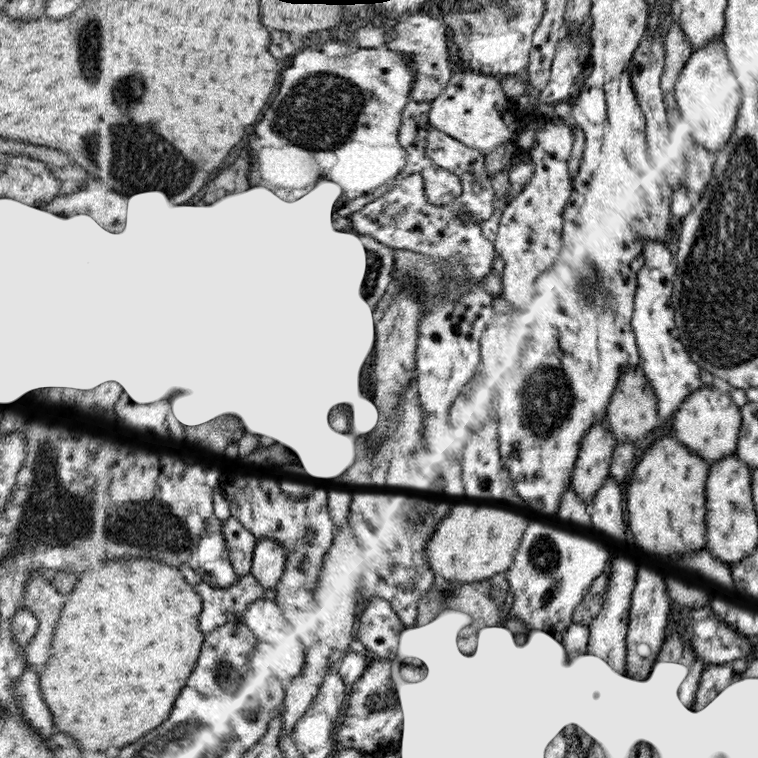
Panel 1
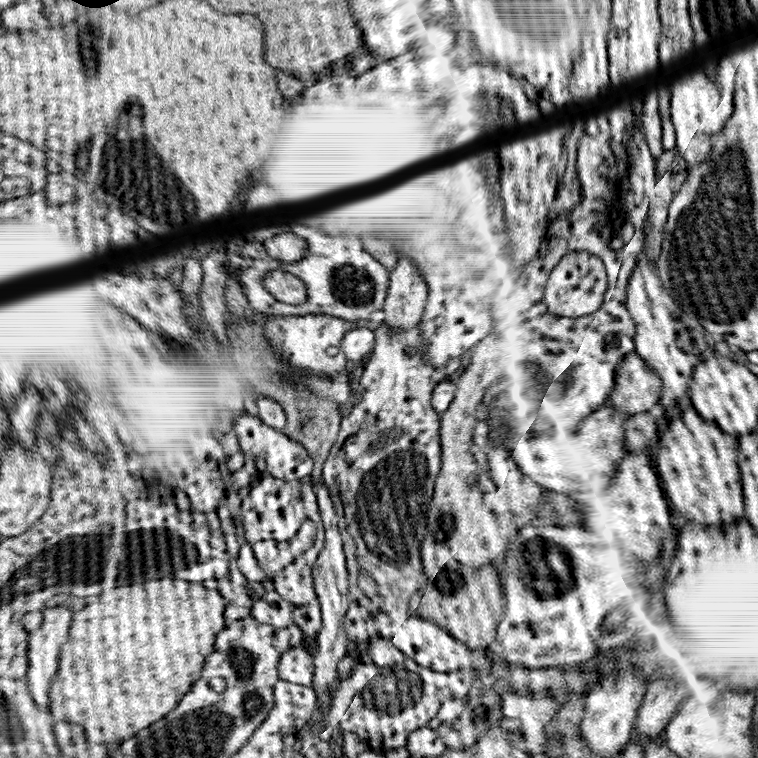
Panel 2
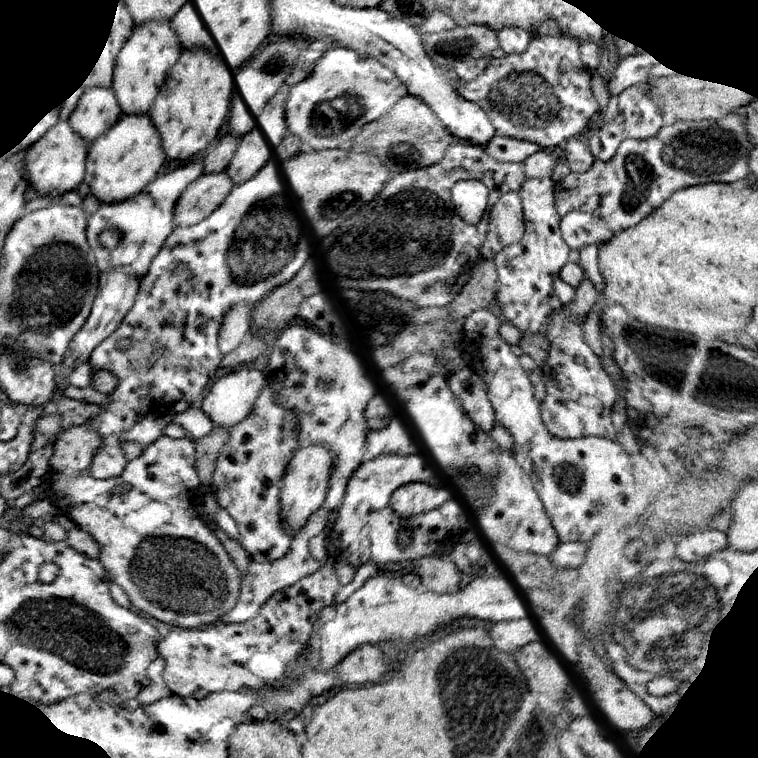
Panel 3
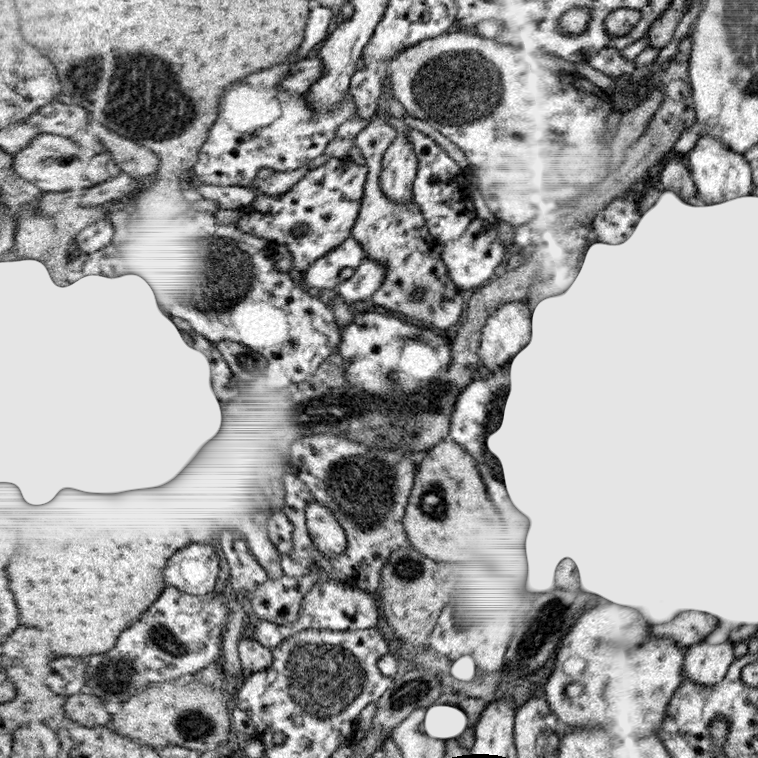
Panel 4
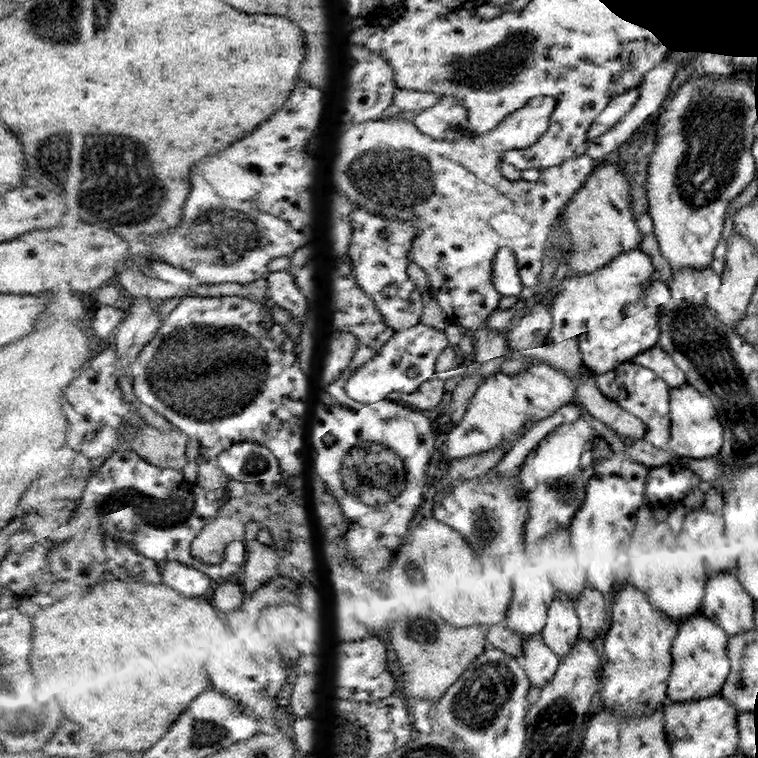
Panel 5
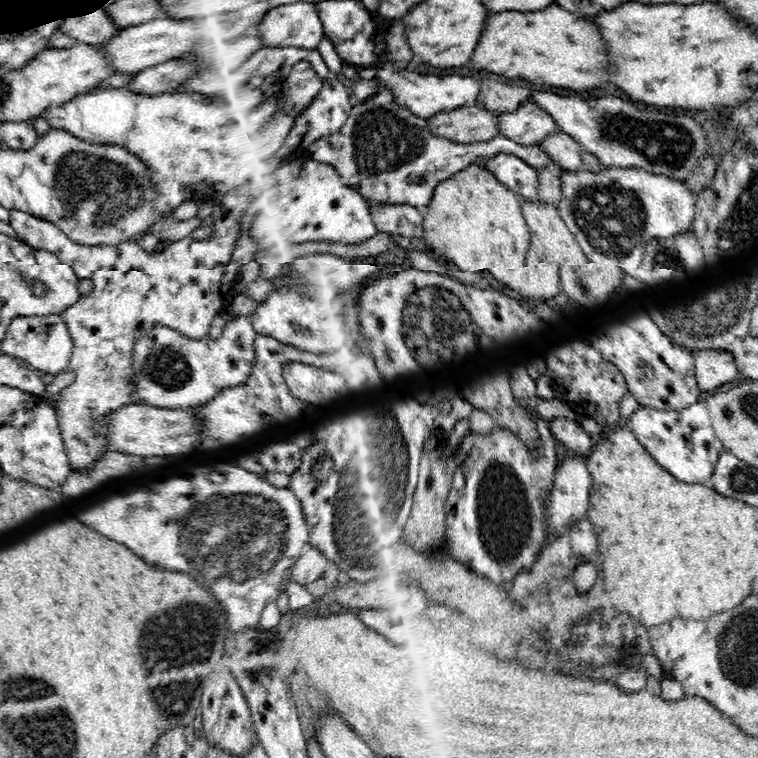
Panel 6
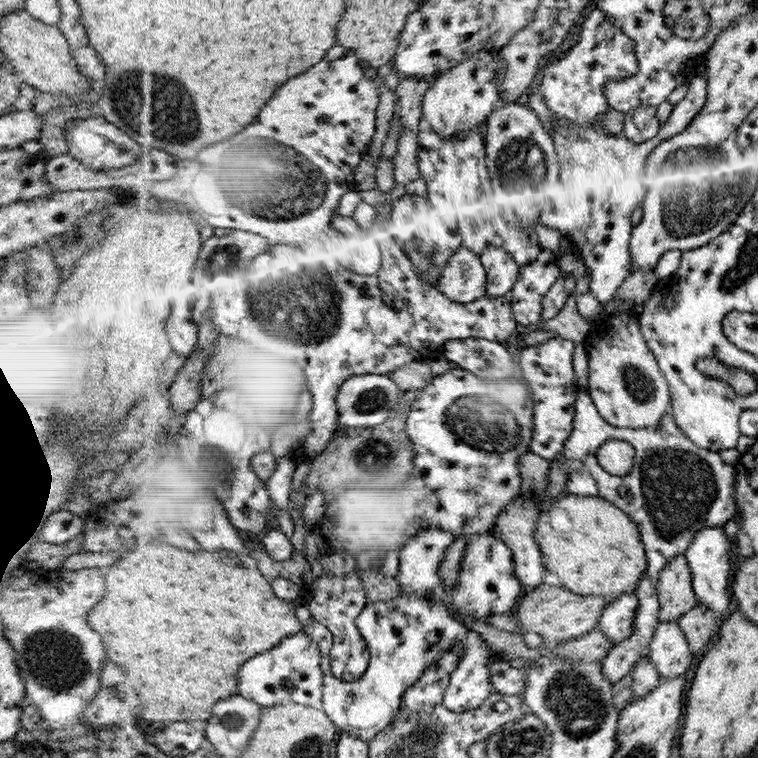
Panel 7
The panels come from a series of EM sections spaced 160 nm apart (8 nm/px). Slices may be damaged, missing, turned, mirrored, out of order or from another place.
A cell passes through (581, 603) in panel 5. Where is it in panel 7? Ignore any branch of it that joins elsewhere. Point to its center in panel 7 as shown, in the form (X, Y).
(698, 623)

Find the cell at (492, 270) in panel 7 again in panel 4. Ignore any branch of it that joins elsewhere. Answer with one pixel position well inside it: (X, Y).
(368, 276)

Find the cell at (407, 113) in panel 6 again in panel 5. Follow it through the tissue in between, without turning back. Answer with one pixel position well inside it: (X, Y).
(555, 475)

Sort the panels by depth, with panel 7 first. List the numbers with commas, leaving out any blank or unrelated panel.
7, 6, 5, 4, 3, 2, 1

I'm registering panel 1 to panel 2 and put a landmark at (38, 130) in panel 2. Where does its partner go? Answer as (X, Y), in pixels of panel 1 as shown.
(44, 115)

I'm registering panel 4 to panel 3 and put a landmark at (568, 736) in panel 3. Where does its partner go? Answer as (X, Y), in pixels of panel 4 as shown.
(53, 91)

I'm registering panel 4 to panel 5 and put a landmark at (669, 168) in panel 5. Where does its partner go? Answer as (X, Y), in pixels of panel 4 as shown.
(717, 68)

